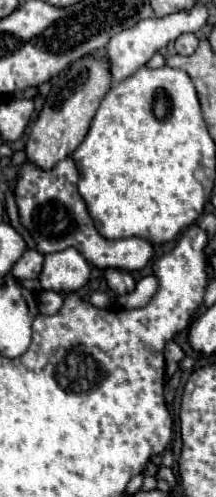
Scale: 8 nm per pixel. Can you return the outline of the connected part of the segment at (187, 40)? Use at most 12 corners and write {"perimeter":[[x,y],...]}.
{"perimeter":[[183,33],[175,41],[179,55],[193,55],[199,39]]}

